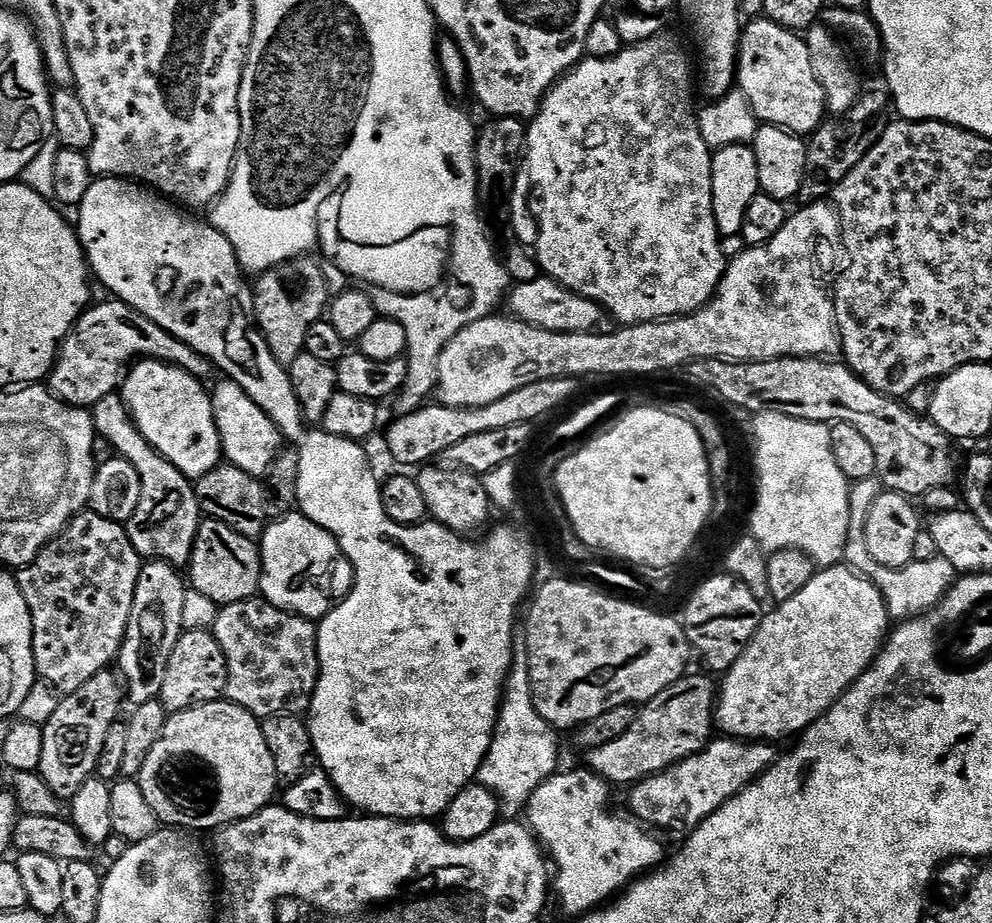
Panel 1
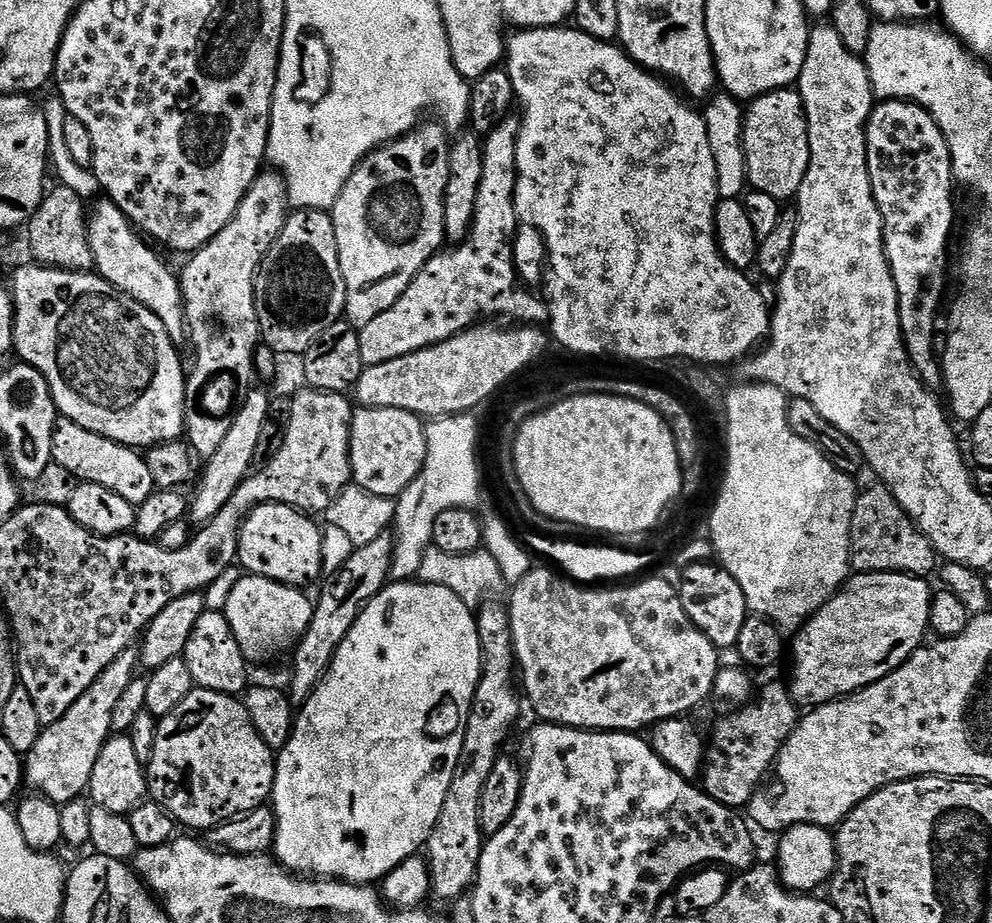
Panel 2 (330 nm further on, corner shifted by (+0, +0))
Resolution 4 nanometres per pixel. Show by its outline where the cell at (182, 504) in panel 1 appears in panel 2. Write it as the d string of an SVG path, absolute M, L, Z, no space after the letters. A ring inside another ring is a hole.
M57 419L52 459L58 466L70 470L77 481L106 486L106 490L114 490L114 494L137 506L157 491L147 459L137 449L127 448L125 444L114 442L102 434L94 434L94 430L86 430L86 426L78 426L78 422L73 420Z

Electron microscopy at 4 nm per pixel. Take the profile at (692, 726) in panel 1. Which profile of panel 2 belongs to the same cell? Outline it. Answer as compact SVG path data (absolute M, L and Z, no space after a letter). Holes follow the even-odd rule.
M787 683L768 684L764 693L732 710L712 728L712 740L707 741L702 769L704 793L714 802L733 810L747 809L753 796L761 791L764 775L773 771L782 746L796 729L802 715Z

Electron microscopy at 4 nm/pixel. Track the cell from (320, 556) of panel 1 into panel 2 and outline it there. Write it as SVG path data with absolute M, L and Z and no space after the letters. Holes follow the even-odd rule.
M259 504L244 519L244 525L240 527L239 567L245 573L270 578L292 588L304 588L312 583L315 585L324 572L322 566L324 534L321 525L316 525L312 520L315 519L311 515L285 504Z

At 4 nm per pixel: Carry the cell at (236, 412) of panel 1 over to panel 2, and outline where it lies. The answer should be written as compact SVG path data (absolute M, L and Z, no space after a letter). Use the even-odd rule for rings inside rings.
M100 198L91 205L87 225L90 250L93 251L94 268L98 275L119 292L134 298L134 302L146 306L146 310L150 310L150 314L154 314L162 326L166 326L166 334L170 334L173 344L183 345L182 342L186 340L184 295L180 293L177 273L172 273L164 265L155 247L148 248L149 241L137 231L127 214L112 199Z

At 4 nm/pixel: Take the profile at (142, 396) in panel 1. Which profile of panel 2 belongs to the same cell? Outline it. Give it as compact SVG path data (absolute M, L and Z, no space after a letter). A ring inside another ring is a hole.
M30 264L29 268L18 269L10 279L14 305L12 343L15 355L46 378L57 413L127 448L147 450L155 444L181 439L186 432L186 368L180 365L177 345L166 334L166 326L146 306L119 292L95 271L71 272Z

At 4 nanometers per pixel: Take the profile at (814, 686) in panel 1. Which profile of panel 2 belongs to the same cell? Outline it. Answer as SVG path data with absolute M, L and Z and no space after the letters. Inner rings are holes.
M861 572L845 580L843 588L804 621L793 635L797 635L793 640L791 637L792 677L787 677L786 683L797 705L815 706L842 700L854 692L869 688L907 662L925 643L924 635L930 632L928 619L934 588L928 582L904 572Z

